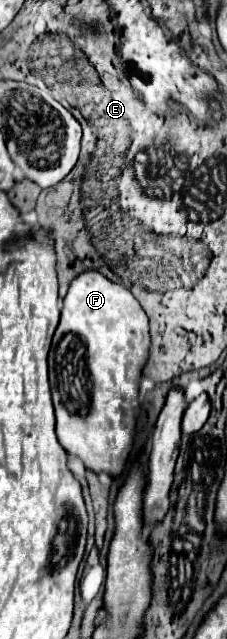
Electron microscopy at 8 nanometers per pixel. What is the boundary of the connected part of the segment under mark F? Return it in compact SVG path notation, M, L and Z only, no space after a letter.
M83 272L73 282L63 300L61 322L55 330L49 350L49 382L57 418L57 438L67 454L79 458L87 470L119 478L125 470L133 448L137 408L139 408L139 378L149 358L151 336L149 318L137 298L121 284L113 284L99 272Z

